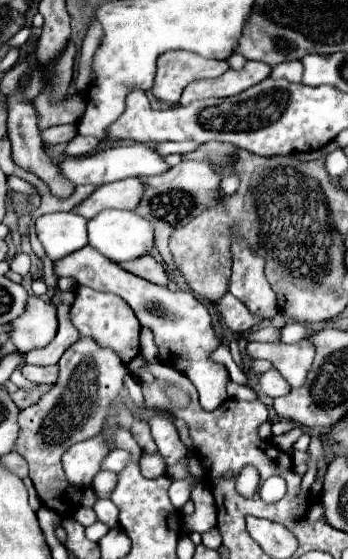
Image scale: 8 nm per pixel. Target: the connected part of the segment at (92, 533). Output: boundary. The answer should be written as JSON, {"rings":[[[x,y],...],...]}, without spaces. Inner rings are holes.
{"rings":[[[97,521],[97,523],[93,523],[91,527],[85,529],[85,533],[87,533],[87,537],[91,541],[99,541],[103,535],[107,535],[107,531],[109,531],[109,527],[105,523],[101,523],[101,521]]]}

